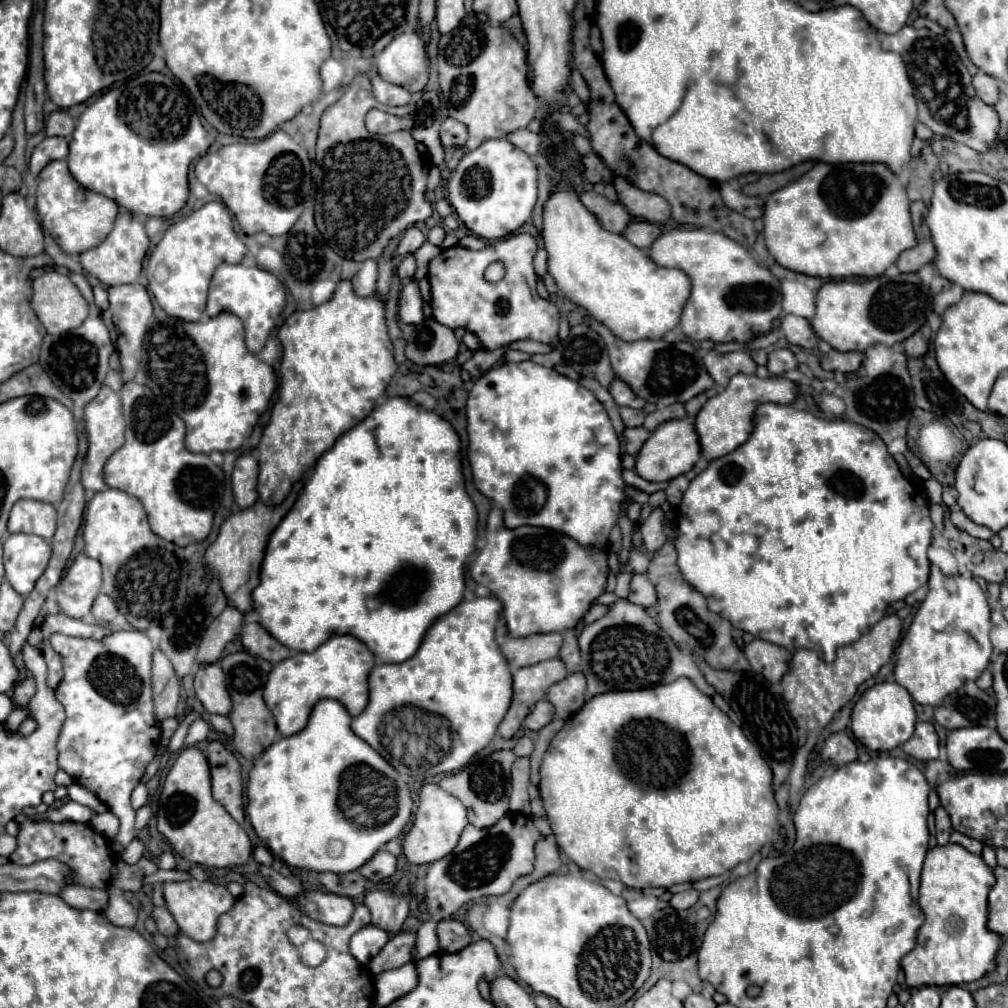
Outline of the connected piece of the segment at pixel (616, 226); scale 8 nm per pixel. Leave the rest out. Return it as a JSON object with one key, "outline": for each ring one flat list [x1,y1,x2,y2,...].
{"outline":[[594,191,580,193,578,199,584,203,584,207,592,215,596,215,596,219,602,223,602,227,612,233,620,233,622,227,626,227,626,223,630,221,628,211,620,203,610,203,608,199,604,199,602,195,598,195]]}

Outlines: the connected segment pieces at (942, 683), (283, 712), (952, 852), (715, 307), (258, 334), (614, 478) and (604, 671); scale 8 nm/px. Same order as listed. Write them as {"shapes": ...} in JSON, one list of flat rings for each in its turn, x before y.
{"shapes":[[[932,565,928,587,930,589,928,589,924,601,918,605,918,611,916,611,906,635,902,637,902,641,896,649,894,677,896,677,896,683,906,687,918,703,938,705,938,703,942,703,942,699,946,695,950,695,950,691,956,691,958,687,962,687,962,683,966,679,976,679,988,667,990,655,992,655,988,633,990,633,992,623,990,623,990,607,988,607,986,593,972,577,966,577,966,575,948,577,936,565]],[[334,635,312,653,294,653,274,665,264,687,264,701,274,713,278,731,284,737,302,731,312,707,320,699,336,699,352,717,360,715,368,703,366,675,370,673,370,667,374,667,374,655,352,635]],[[936,845,926,853,918,897,926,919,918,931,914,951,902,959,910,987,960,985,976,981,994,969,994,955,1002,941,986,927,988,891,992,883,996,883,994,873,982,857,968,853,960,845]],[[672,229,668,233,662,233,650,245,648,253,654,263,662,267,676,267,690,277,692,293,684,305,680,327,694,341,710,339,714,343,726,343,726,341,748,343,750,339,768,333,772,329,772,321,782,313,780,281,768,269,758,267,740,243,732,241,722,233,708,229]],[[222,263,218,265,210,283,206,313,218,315,222,311,228,311,228,313,238,315,246,329,246,347,252,353,260,353,262,347,266,345,270,331,276,325,276,317,280,315,284,303,286,303,286,289,280,283,280,279,272,275,270,271,264,271,260,267]],[[522,361,522,363,504,363,498,365,490,371,486,371,472,387,468,401,466,401,466,431,468,431,468,461,472,467,472,475,474,475,474,485,476,489,486,495,488,499,496,501,500,505,500,509,504,511,504,525,514,529,520,525,534,525,534,527,546,527,552,531,558,531,562,535,572,537,574,541,578,541,582,547,592,547,592,549,606,549,608,547,608,535,612,531,612,527,618,523,620,517,620,501,626,497,624,489,626,483,622,479,622,465,620,465,620,441,618,435,602,407,602,403,586,389,582,387,578,381,572,381,560,373,556,373,554,369,546,369,538,363,532,361]],[[618,599,608,607,608,613,586,625,578,637,582,651,582,673,588,681,586,699,614,689,642,689,658,683,670,683,678,677,688,677,702,693,716,695,716,689,704,679,692,655,674,647,674,641,658,627,644,607]]]}

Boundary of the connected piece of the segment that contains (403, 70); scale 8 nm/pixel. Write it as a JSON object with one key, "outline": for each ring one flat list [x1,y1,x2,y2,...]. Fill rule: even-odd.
{"outline":[[418,33,398,35,398,39,394,39,394,43,390,43,390,47,386,47,386,51,376,55,376,67,378,67,378,61,380,61,380,77,386,79,388,83,406,87,410,93,422,91,426,87,426,81,428,81,426,51,422,47,422,39]]}

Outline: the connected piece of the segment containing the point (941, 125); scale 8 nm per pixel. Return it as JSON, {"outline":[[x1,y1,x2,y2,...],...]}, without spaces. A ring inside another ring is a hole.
{"outline":[[920,91,916,95,918,95,918,121,930,127,932,131,936,131,938,135,950,137,976,151,986,151,986,147,994,143,994,135,998,133,998,115,990,105,982,103,982,99,978,99,976,95,968,97,966,101,968,103,968,127,966,129,956,129,948,125,946,121,934,119,928,105,922,101]]}

